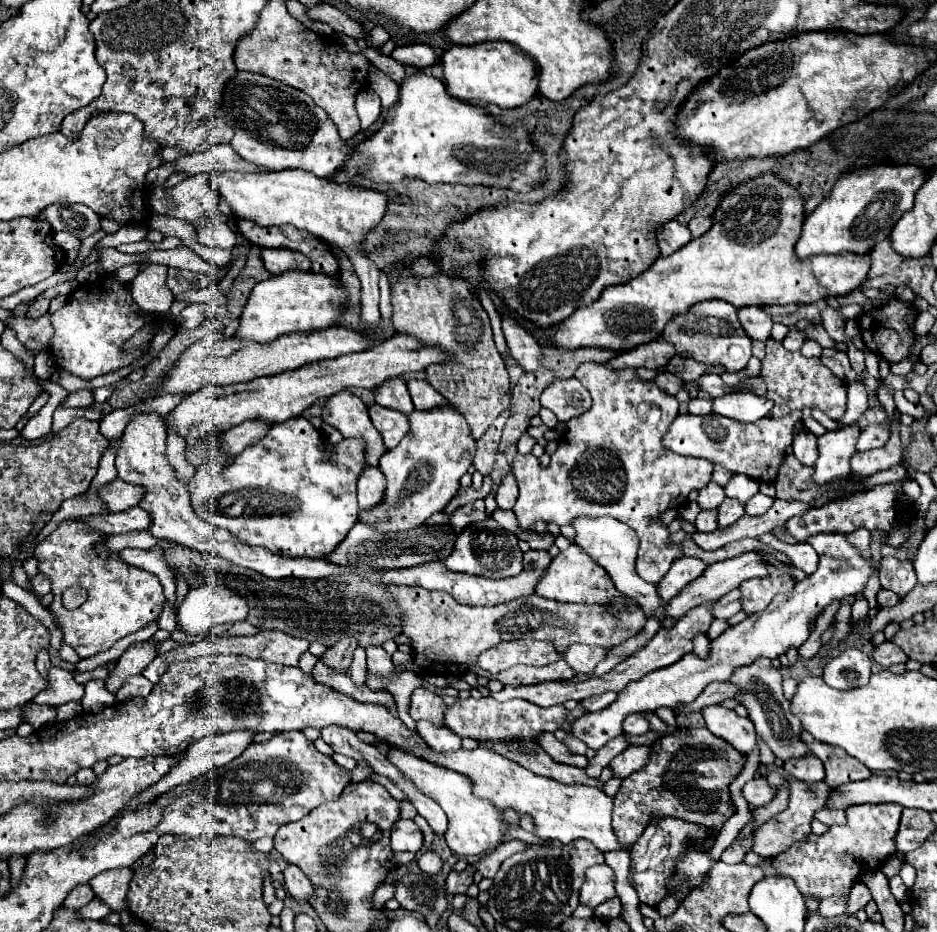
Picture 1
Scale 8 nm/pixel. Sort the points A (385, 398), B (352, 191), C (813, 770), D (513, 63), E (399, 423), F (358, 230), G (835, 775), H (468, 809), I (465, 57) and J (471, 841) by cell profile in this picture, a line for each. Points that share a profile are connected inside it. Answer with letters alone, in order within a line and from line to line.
A
B F
C
D I
E
G
H J

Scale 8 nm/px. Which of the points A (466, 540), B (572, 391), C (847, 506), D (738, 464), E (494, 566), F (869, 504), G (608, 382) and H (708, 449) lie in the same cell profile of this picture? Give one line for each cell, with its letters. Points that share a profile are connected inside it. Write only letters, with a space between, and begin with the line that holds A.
A E
B
C F
D H
G

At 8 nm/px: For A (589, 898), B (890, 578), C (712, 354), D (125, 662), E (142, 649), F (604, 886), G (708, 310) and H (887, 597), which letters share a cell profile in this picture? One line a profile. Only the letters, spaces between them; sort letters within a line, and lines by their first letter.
A F
B
C G
D E
H

